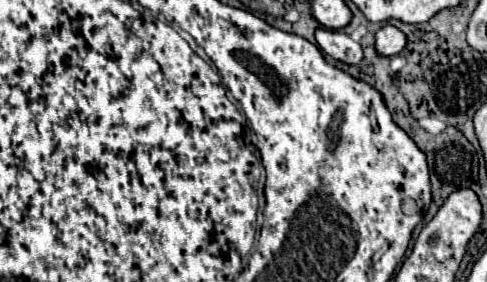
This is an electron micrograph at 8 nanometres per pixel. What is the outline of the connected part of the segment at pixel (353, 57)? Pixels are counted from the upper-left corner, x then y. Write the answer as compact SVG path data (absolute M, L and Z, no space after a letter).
M319 28L315 32L315 38L317 38L317 46L333 60L339 60L343 64L359 64L363 60L363 50L359 42L355 42L351 36L339 30Z

